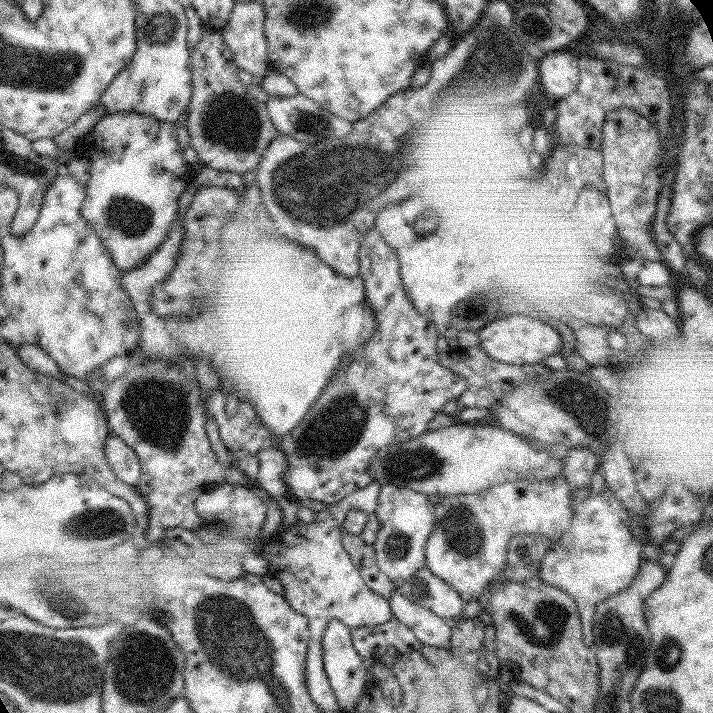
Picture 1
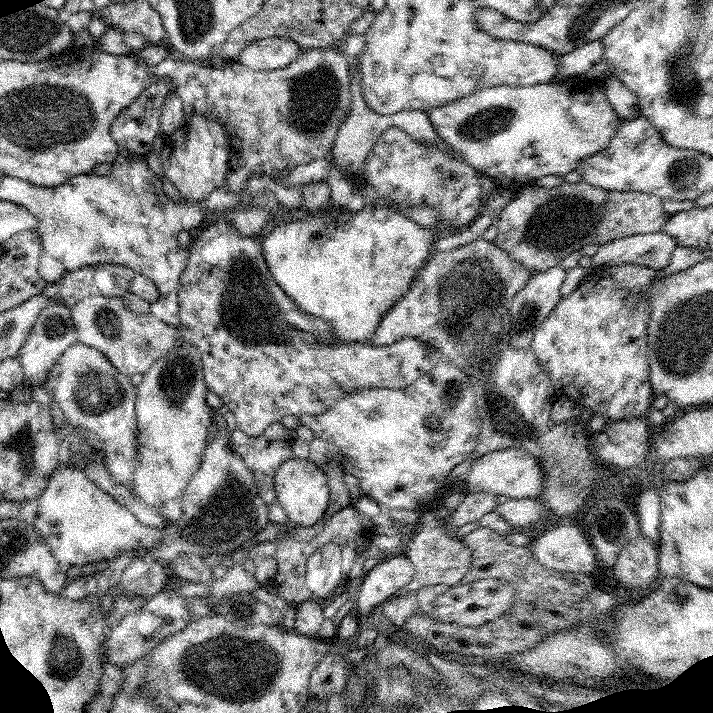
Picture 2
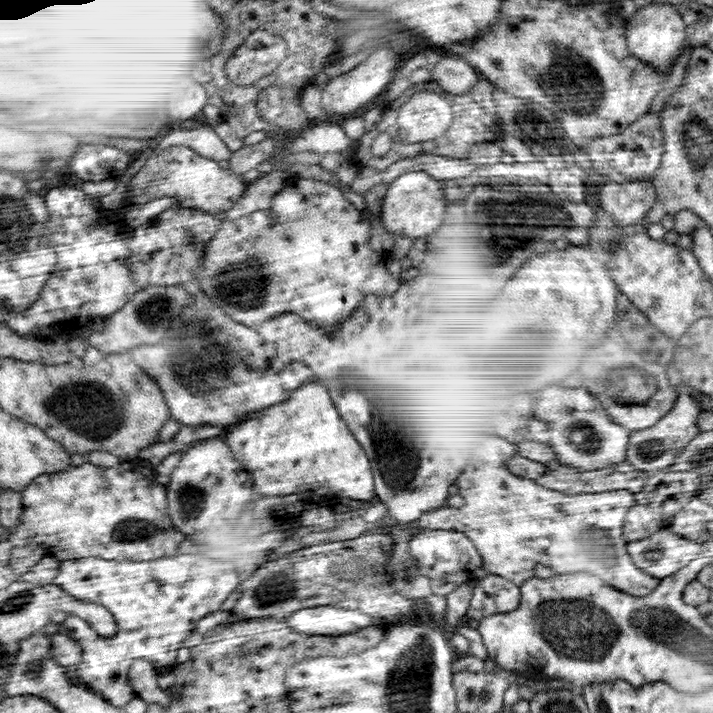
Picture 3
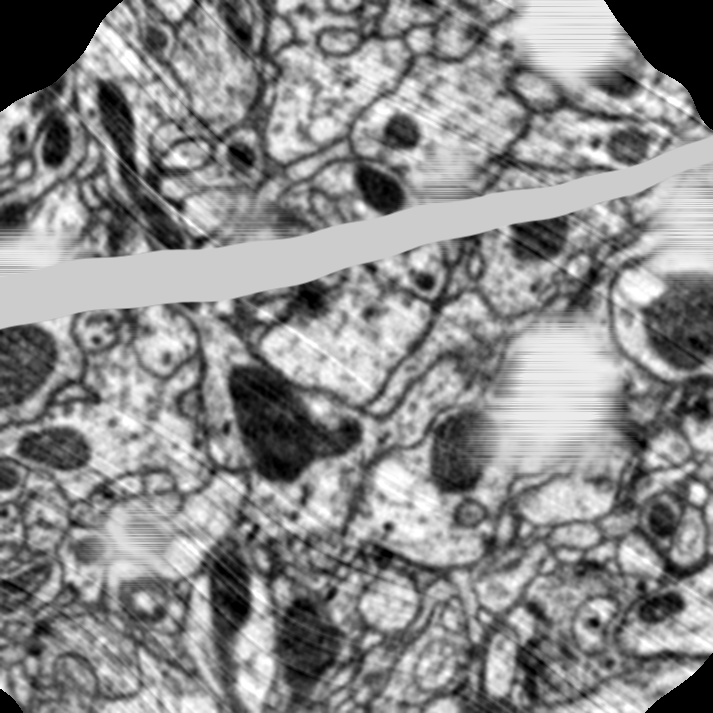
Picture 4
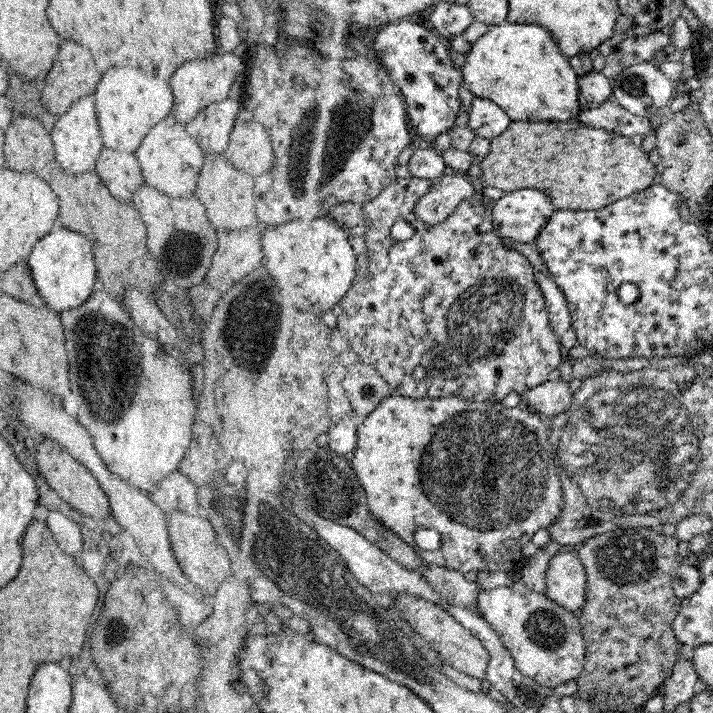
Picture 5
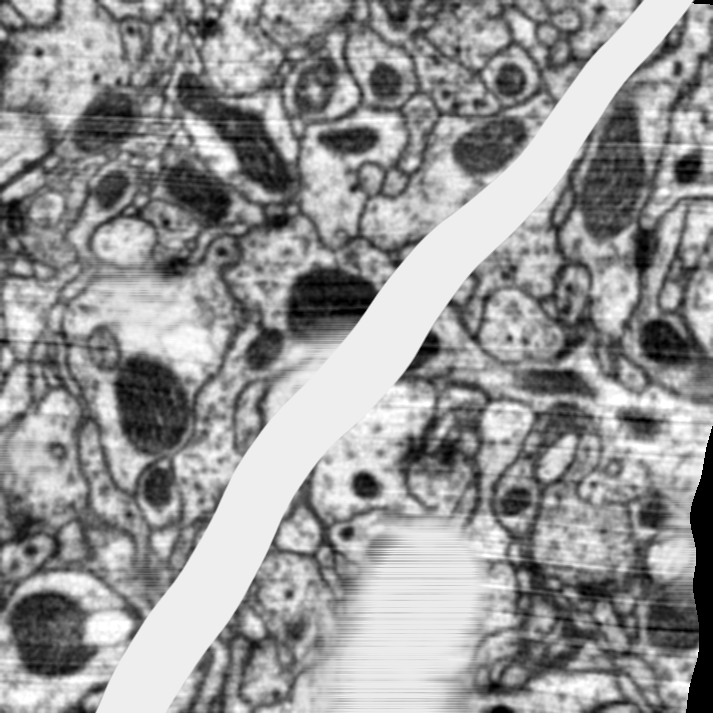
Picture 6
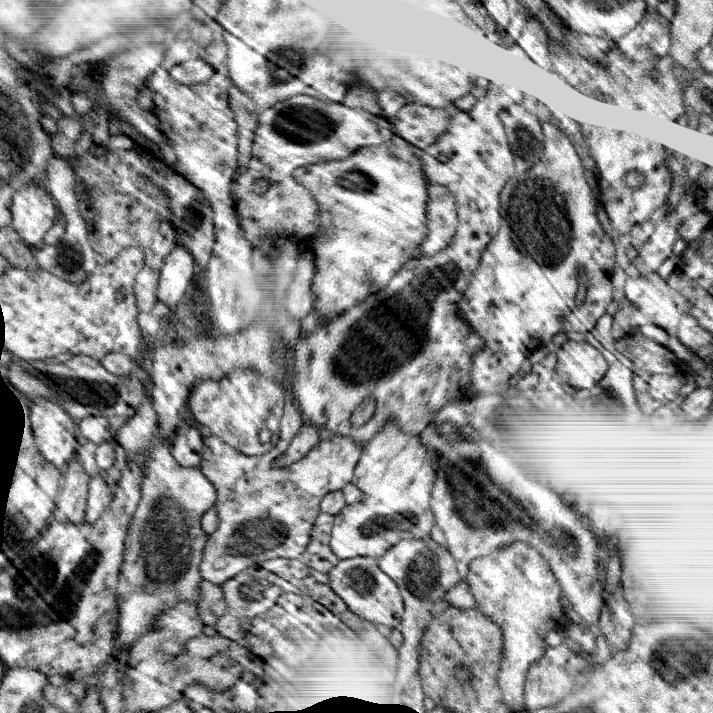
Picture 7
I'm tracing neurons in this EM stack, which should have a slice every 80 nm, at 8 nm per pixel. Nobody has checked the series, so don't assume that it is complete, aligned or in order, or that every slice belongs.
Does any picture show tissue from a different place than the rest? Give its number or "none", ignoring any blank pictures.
5

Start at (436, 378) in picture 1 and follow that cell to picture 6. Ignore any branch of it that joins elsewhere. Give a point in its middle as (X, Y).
(303, 298)

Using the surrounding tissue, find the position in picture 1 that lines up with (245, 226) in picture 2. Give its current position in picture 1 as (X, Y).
(264, 460)

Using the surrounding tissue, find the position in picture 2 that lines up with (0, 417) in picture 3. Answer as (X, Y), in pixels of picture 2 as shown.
(656, 186)

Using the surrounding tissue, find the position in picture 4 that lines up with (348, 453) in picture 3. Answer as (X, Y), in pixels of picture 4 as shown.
(308, 373)

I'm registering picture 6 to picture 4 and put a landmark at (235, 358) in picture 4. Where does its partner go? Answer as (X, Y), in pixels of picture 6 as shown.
(445, 361)

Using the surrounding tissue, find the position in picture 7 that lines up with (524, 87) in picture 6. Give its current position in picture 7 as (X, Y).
(237, 585)

